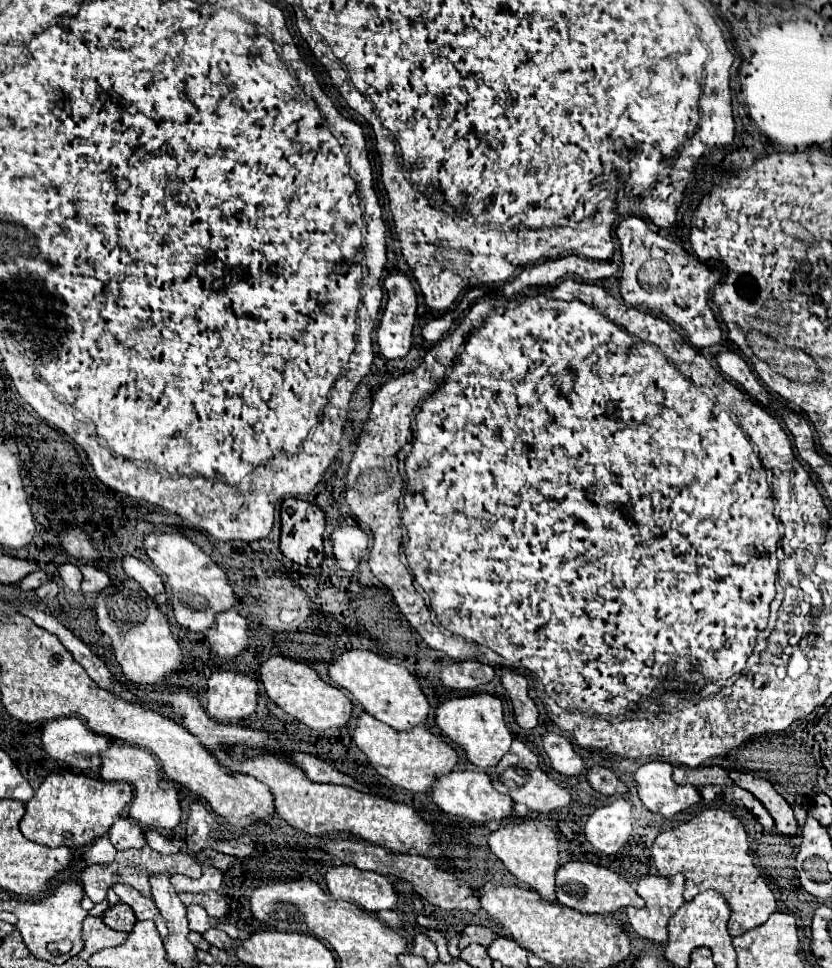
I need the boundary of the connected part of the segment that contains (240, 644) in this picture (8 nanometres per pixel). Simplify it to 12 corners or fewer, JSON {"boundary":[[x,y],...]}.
{"boundary":[[221,611],[205,631],[221,657],[239,655],[249,643],[247,621]]}

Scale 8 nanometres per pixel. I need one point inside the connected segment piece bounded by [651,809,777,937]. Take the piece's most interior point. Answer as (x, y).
(711, 850)

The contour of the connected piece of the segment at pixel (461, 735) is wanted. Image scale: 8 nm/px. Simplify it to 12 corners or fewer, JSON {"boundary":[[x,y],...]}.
{"boundary":[[487,693],[447,699],[435,723],[481,769],[513,741],[503,703]]}

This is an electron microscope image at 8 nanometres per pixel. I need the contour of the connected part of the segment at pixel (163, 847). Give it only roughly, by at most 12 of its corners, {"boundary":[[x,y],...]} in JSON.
{"boundary":[[149,831],[147,845],[159,853],[175,853],[171,839]]}

